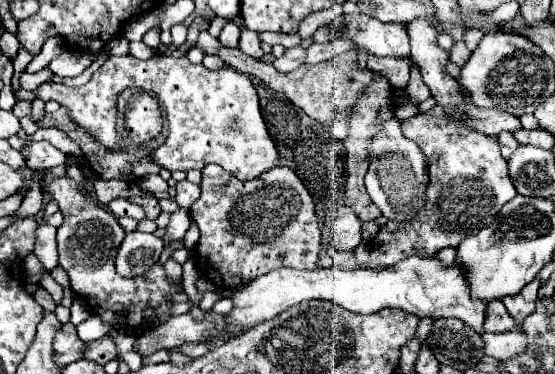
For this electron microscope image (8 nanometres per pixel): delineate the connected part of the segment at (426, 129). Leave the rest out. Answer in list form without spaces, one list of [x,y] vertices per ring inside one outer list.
[[[441,106],[417,114],[401,122],[403,136],[413,140],[429,160],[429,188],[423,212],[411,222],[389,220],[381,226],[371,242],[369,268],[395,266],[399,260],[413,254],[437,254],[447,246],[457,246],[467,236],[477,234],[489,226],[503,204],[517,196],[515,186],[507,174],[507,162],[499,154],[499,144],[493,136],[465,130],[457,118],[465,106],[455,106],[455,120],[447,122]]]

